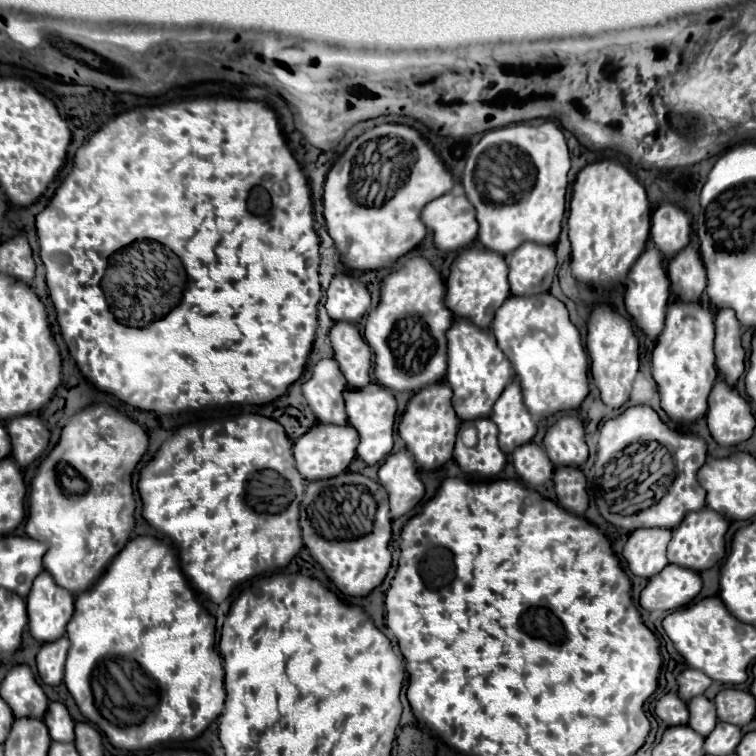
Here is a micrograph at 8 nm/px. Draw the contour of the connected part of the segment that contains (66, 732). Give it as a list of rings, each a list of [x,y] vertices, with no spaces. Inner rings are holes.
[[[49,702],[49,708],[43,716],[43,722],[49,728],[49,734],[57,742],[73,742],[73,720],[63,702]]]

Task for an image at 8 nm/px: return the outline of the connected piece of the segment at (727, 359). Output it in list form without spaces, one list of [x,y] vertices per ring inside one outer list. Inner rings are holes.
[[[715,308],[715,356],[717,370],[735,386],[743,374],[745,352],[741,346],[741,328],[731,308]]]

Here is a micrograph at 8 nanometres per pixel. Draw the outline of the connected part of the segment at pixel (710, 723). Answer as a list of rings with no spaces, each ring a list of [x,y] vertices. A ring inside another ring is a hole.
[[[695,696],[687,702],[689,706],[689,726],[697,730],[697,734],[707,736],[709,730],[713,730],[717,716],[715,716],[715,704],[713,700],[705,696]]]

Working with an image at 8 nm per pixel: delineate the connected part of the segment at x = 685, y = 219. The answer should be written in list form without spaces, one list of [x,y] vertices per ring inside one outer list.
[[[661,202],[651,216],[651,242],[665,258],[687,246],[691,234],[689,214],[675,202]]]

